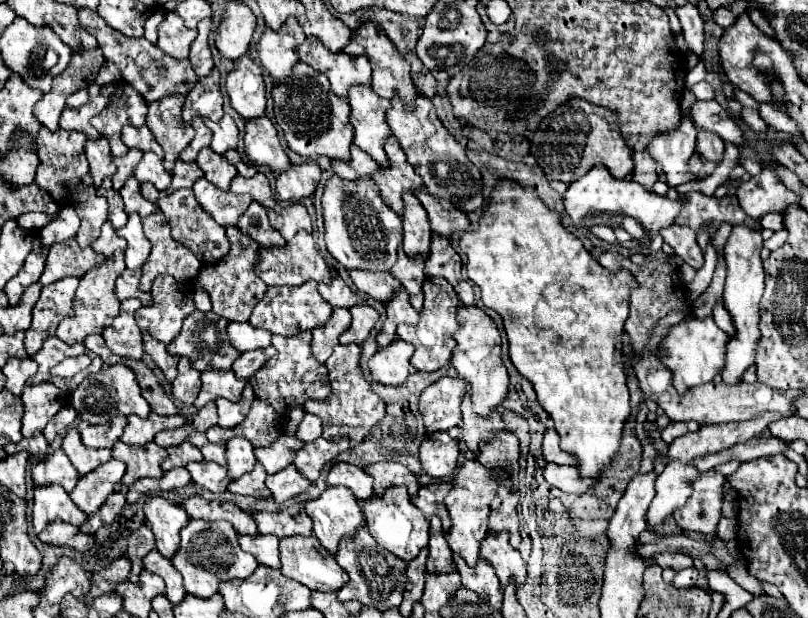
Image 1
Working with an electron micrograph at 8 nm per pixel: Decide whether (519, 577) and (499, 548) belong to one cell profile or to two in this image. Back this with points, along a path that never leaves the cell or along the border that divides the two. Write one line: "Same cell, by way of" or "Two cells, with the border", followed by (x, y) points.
Same cell, by way of (509, 562)

